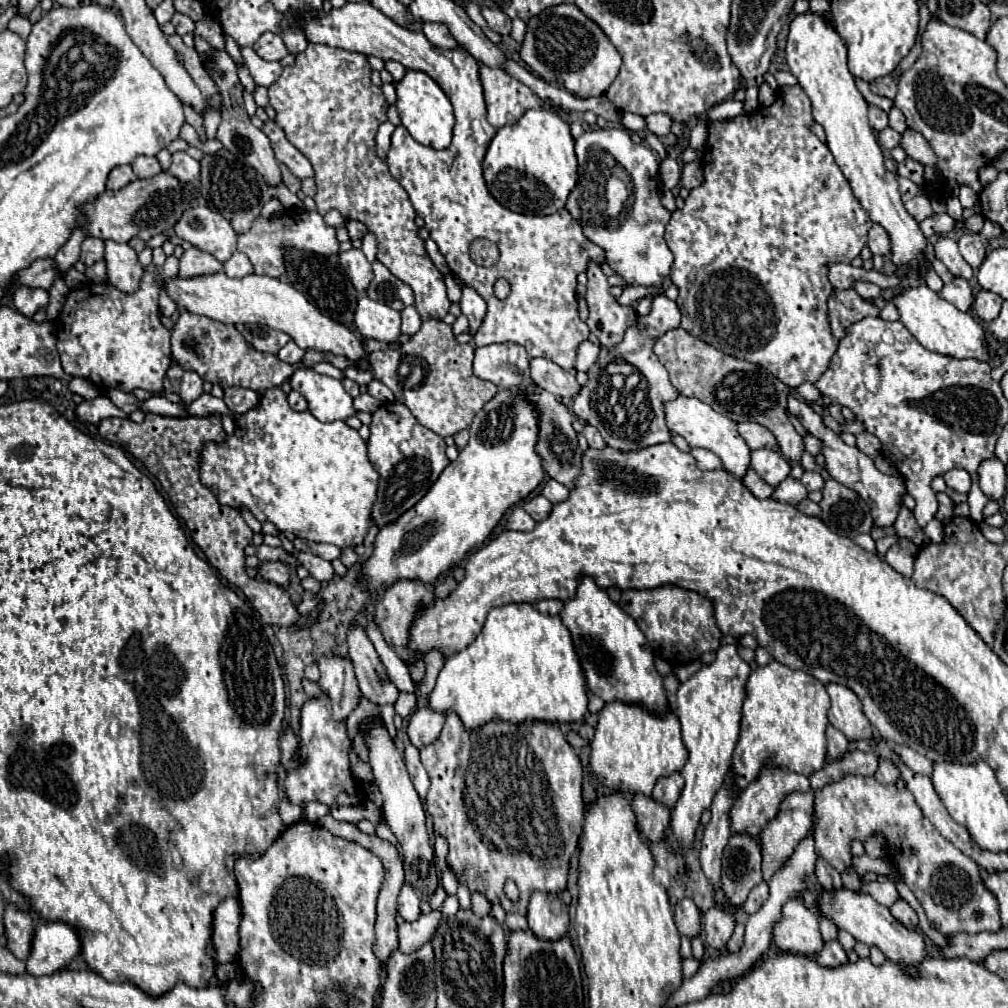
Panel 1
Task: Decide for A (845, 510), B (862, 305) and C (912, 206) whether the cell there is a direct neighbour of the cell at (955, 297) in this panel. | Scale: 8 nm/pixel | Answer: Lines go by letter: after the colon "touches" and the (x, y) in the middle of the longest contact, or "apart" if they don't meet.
A: apart
B: apart
C: apart

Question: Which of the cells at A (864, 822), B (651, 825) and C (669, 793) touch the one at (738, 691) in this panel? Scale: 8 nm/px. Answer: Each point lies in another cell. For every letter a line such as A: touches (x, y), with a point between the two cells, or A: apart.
A: apart
B: touches (669, 822)
C: touches (681, 789)

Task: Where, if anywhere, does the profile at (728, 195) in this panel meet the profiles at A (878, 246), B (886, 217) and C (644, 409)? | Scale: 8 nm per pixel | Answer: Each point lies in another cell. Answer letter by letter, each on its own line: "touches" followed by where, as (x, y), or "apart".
A: touches (867, 233)
B: touches (848, 183)
C: touches (679, 310)

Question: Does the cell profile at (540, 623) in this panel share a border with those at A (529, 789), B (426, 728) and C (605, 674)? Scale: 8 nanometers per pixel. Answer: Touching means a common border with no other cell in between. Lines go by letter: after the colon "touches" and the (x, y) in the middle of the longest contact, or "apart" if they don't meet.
A: touches (500, 720)
B: touches (435, 710)
C: touches (574, 649)

